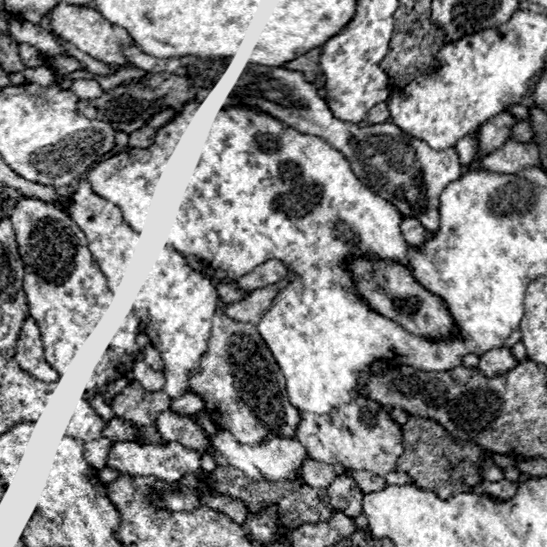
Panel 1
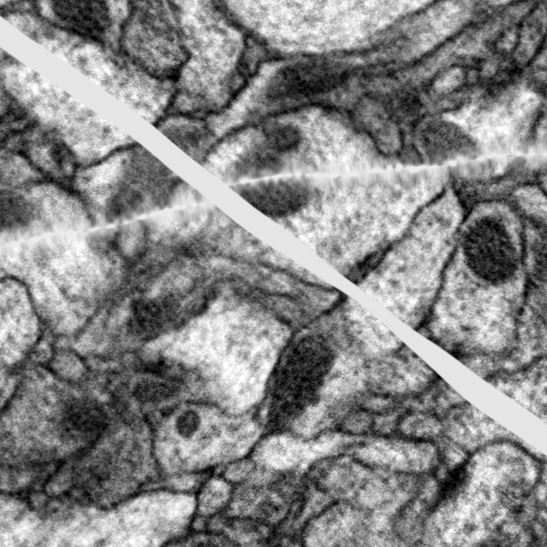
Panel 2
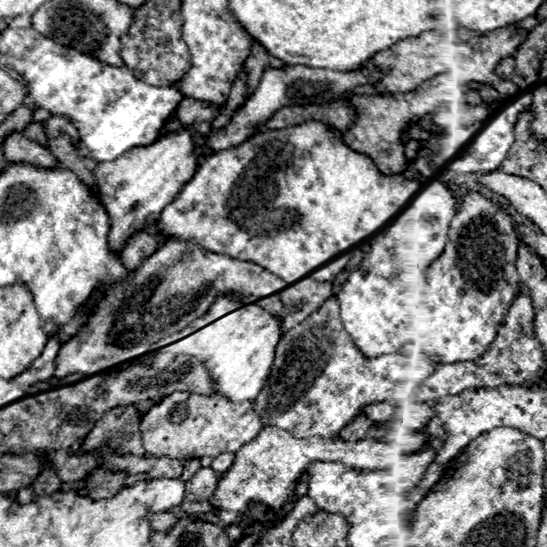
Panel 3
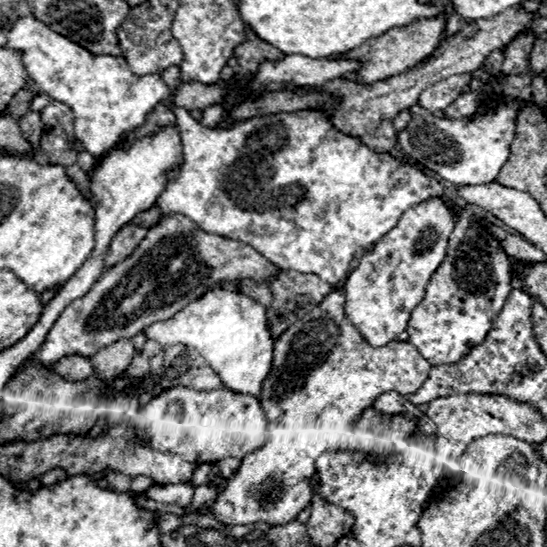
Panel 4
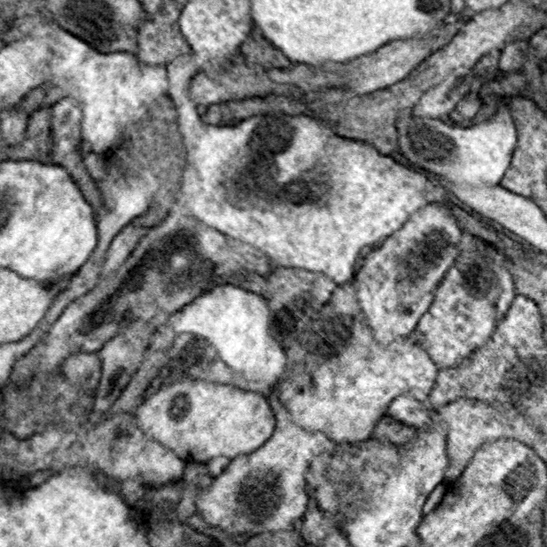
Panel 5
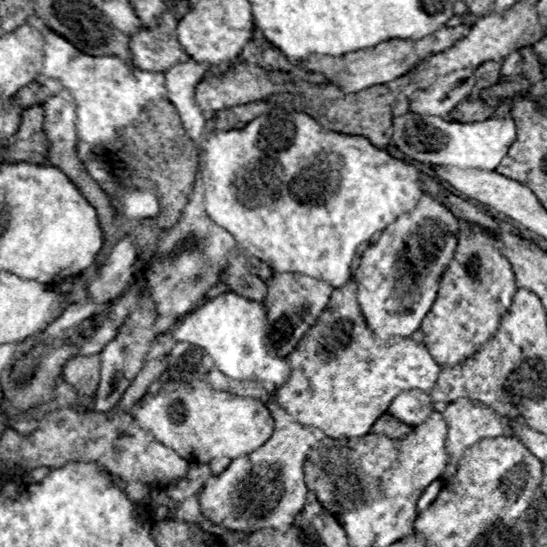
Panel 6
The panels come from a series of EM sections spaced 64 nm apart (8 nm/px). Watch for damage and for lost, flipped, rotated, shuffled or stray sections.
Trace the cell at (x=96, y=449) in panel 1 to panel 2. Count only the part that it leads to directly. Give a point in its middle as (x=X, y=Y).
(x=453, y=457)

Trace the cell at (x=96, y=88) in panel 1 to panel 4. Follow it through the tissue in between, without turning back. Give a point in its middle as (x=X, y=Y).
(x=438, y=98)

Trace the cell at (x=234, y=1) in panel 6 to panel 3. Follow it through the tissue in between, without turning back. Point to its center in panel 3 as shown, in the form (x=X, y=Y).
(x=218, y=45)

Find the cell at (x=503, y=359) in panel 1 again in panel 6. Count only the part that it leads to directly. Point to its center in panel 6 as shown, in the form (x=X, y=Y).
(x=82, y=374)

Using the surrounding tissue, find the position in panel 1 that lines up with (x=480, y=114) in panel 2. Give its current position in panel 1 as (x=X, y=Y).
(x=50, y=122)

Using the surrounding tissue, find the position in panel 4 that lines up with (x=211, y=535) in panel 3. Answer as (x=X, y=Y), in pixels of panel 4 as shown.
(x=222, y=540)

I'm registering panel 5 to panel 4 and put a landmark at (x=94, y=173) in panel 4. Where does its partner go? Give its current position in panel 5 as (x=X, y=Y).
(x=98, y=173)

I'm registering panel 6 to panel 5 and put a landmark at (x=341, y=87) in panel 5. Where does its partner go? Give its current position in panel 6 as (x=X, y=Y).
(x=338, y=82)

